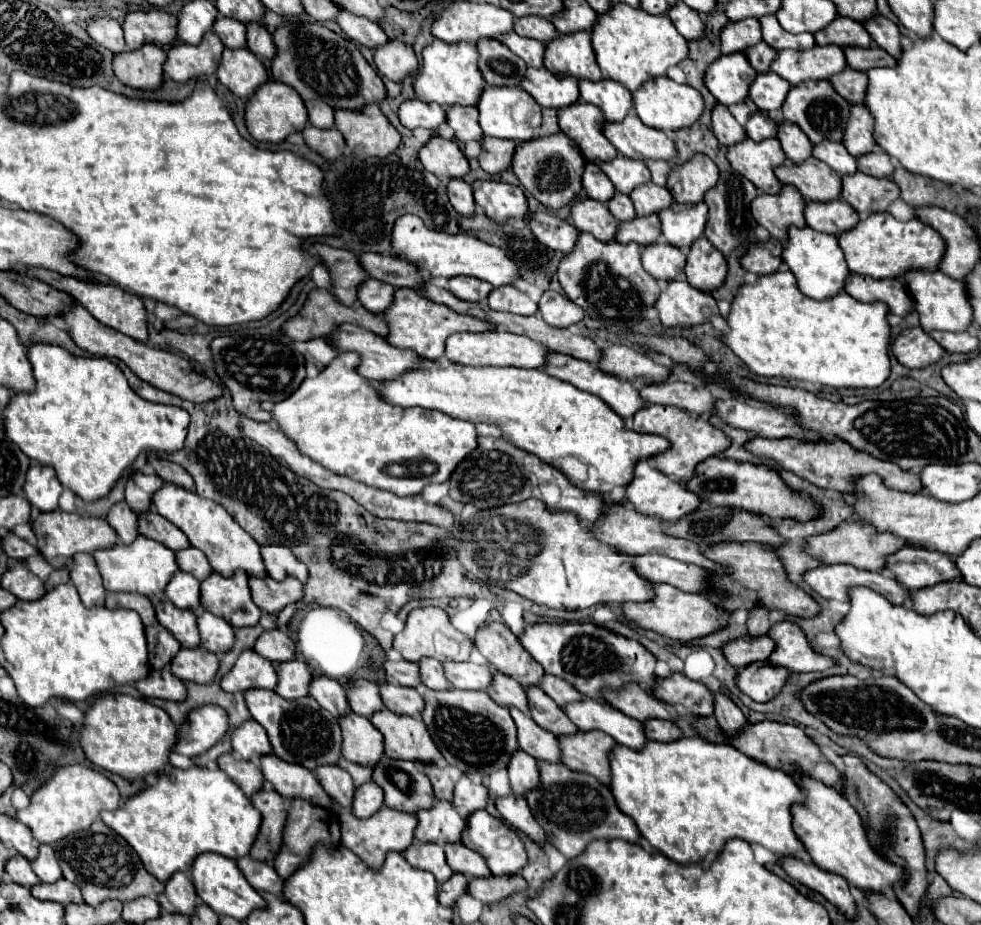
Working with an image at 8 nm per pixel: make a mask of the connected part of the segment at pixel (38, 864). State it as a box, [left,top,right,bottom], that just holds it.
[32,846,62,882]

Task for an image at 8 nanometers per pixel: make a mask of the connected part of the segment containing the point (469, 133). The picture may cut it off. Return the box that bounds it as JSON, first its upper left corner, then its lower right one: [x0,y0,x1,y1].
[446,106,484,142]

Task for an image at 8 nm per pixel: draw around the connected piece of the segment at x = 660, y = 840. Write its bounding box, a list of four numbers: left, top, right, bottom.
[610,738,806,864]

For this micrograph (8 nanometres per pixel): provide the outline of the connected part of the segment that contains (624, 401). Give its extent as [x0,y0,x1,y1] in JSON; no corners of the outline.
[542,352,644,420]

